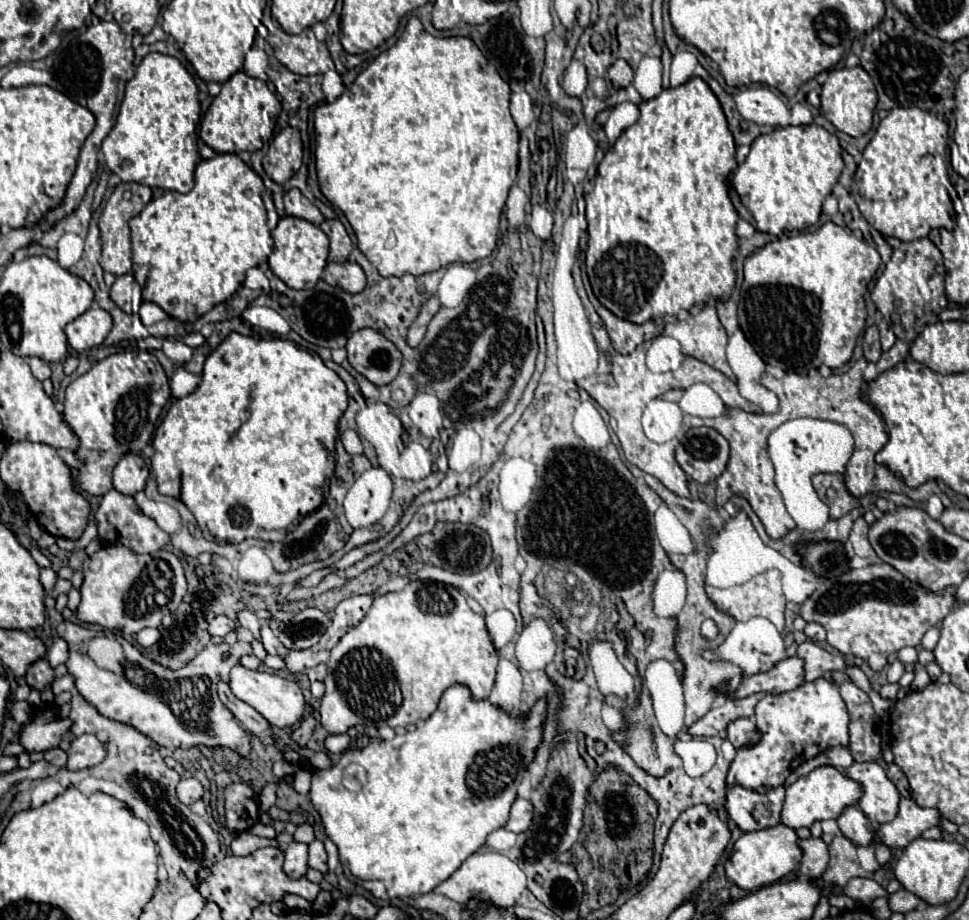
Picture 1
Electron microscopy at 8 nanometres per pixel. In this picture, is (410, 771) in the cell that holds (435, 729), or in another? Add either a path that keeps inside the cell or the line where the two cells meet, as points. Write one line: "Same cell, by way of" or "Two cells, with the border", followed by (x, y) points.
Same cell, by way of (430, 751)

